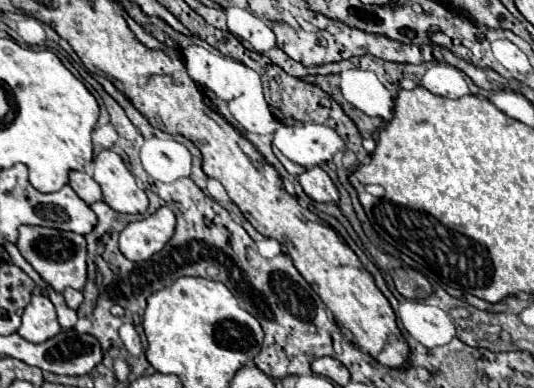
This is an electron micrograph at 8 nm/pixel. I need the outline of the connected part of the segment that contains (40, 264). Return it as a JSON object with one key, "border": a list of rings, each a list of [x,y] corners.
{"border":[[[21,226],[19,228],[19,240],[17,248],[23,254],[23,258],[41,274],[41,278],[51,284],[57,292],[63,292],[67,286],[75,290],[83,290],[87,280],[87,242],[81,234],[75,232],[63,232],[55,228],[43,228],[43,226]]]}

